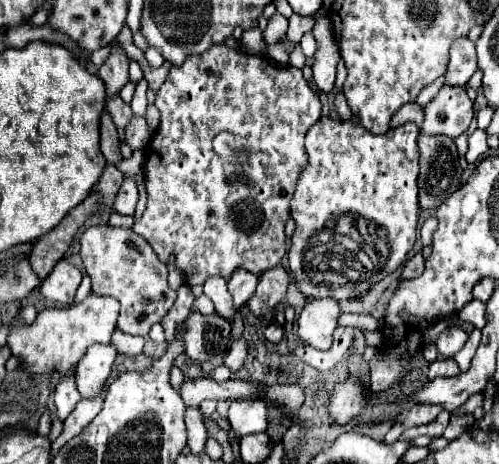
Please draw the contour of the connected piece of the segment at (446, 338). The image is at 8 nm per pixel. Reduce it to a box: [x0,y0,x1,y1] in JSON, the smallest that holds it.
[436,327,468,355]

